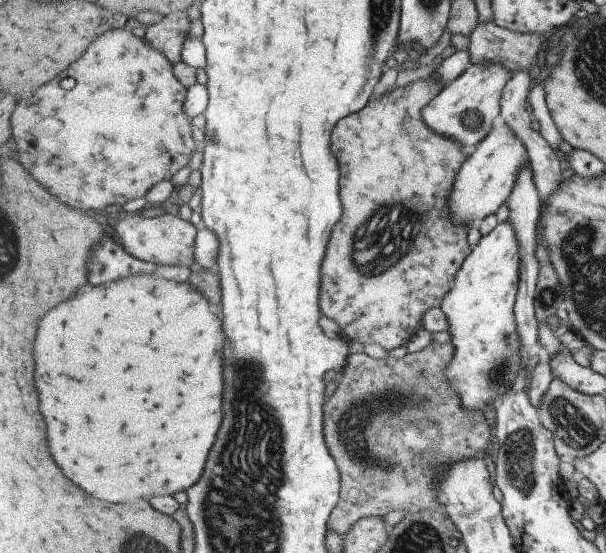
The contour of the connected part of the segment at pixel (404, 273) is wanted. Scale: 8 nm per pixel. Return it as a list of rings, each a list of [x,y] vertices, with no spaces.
[[[430,75],[425,79],[418,79],[408,83],[404,87],[396,88],[387,96],[372,100],[362,112],[348,116],[338,124],[338,134],[334,138],[334,152],[338,154],[338,162],[342,164],[342,200],[344,200],[344,216],[338,222],[338,228],[334,230],[334,240],[330,240],[330,248],[326,254],[326,264],[322,266],[322,294],[324,294],[324,304],[322,312],[336,320],[342,326],[341,340],[349,342],[360,342],[360,344],[379,344],[386,351],[400,348],[406,345],[408,341],[422,328],[422,318],[432,308],[441,308],[445,296],[449,294],[453,287],[454,280],[457,278],[458,271],[461,270],[465,260],[469,258],[473,248],[468,244],[469,228],[466,226],[454,226],[450,218],[450,194],[454,190],[456,174],[462,168],[464,160],[468,157],[464,154],[462,146],[456,140],[450,140],[448,136],[442,136],[434,132],[425,120],[422,120],[422,112],[425,111],[426,105],[430,104],[438,92],[442,90],[440,78]]]

